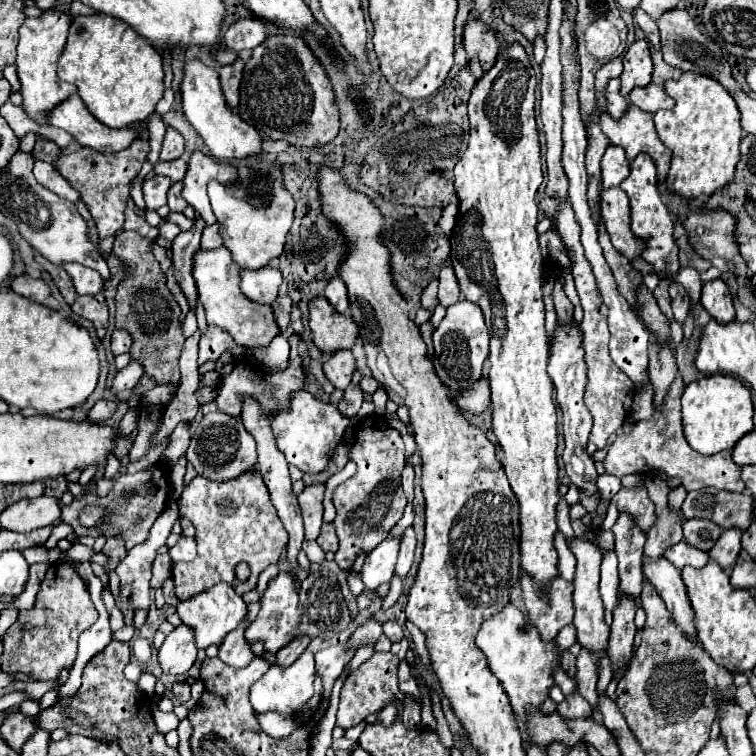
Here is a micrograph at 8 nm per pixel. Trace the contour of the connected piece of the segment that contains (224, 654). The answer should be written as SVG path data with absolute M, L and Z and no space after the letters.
M244 618L240 622L240 626L224 638L224 642L220 644L220 650L218 650L218 658L222 662L226 662L228 666L234 666L234 668L244 668L254 658L254 652L250 650L250 644L244 638L244 630L246 630L246 624L248 624L246 620L248 618Z

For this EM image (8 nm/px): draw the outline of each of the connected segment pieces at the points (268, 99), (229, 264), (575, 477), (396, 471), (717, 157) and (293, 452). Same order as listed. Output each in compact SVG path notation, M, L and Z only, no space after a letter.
M292 34L268 36L252 50L240 84L238 114L260 130L264 138L286 140L296 146L318 146L336 138L340 120L328 78L304 44Z
M226 248L198 250L194 256L192 276L196 280L198 298L204 306L208 324L216 324L218 328L224 328L226 332L230 332L230 336L238 344L242 344L246 348L266 346L272 342L274 336L278 336L278 326L274 322L272 308L248 300L240 292L240 268L234 264L234 260Z
M576 322L556 326L554 344L552 344L550 362L548 362L548 376L554 382L556 400L558 400L558 406L562 410L562 428L564 428L564 442L566 442L562 460L566 466L566 474L570 476L574 486L586 490L586 494L594 494L598 472L594 468L594 460L586 454L588 434L592 428L592 416L582 402L584 386L586 386L586 364L584 364L584 348L580 344L580 330L578 330Z
M384 416L364 418L356 428L354 448L350 458L356 462L356 474L340 484L334 490L334 506L336 506L336 534L340 540L340 548L336 552L336 564L346 570L354 564L360 552L370 552L376 548L390 532L390 528L400 520L406 496L402 492L400 476L404 468L404 442L398 430L390 428Z
M684 72L678 80L664 82L664 88L676 102L672 110L660 110L654 114L660 140L672 150L666 188L686 200L696 200L704 194L712 196L716 190L726 188L732 182L732 172L740 160L742 128L736 102L724 86L696 72Z
M296 392L292 394L290 412L280 412L272 420L272 432L276 446L286 456L288 464L300 468L302 472L318 474L328 466L328 460L334 456L338 442L350 424L356 424L356 418L344 418L336 406L318 400L308 392Z

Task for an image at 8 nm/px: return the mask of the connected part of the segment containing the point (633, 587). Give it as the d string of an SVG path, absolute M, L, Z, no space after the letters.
M620 514L616 524L612 526L616 536L614 552L618 556L618 574L620 574L620 588L622 596L638 598L642 592L642 548L646 542L646 534L634 526L628 514Z

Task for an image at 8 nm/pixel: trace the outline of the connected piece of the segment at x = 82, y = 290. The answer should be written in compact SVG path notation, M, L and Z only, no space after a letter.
M62 264L62 268L72 278L78 294L98 294L98 292L102 292L102 278L96 270L84 268L80 264Z

